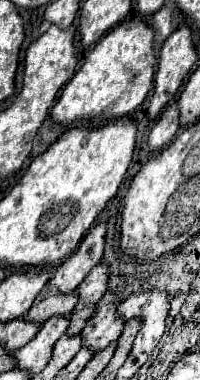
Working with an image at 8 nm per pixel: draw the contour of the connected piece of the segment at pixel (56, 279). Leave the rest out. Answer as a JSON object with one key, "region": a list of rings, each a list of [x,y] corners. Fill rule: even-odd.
{"region":[[[98,224],[96,228],[92,228],[76,248],[76,252],[56,268],[54,276],[48,280],[48,288],[54,288],[58,294],[72,292],[100,262],[104,250],[104,234],[106,224]]]}

